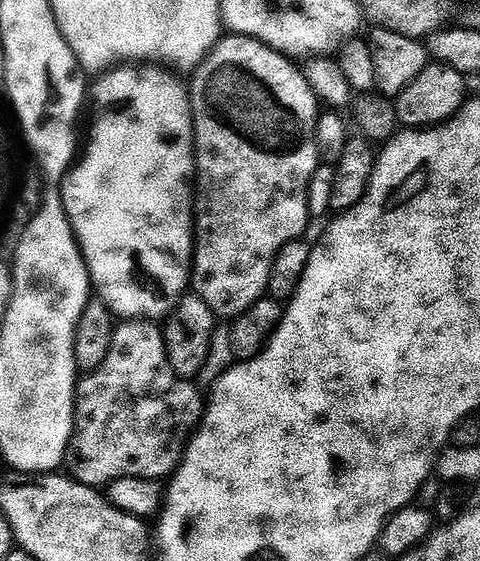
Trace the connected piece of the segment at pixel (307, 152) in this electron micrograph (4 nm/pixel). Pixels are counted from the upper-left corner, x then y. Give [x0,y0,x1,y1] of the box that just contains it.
[191,35,319,319]

